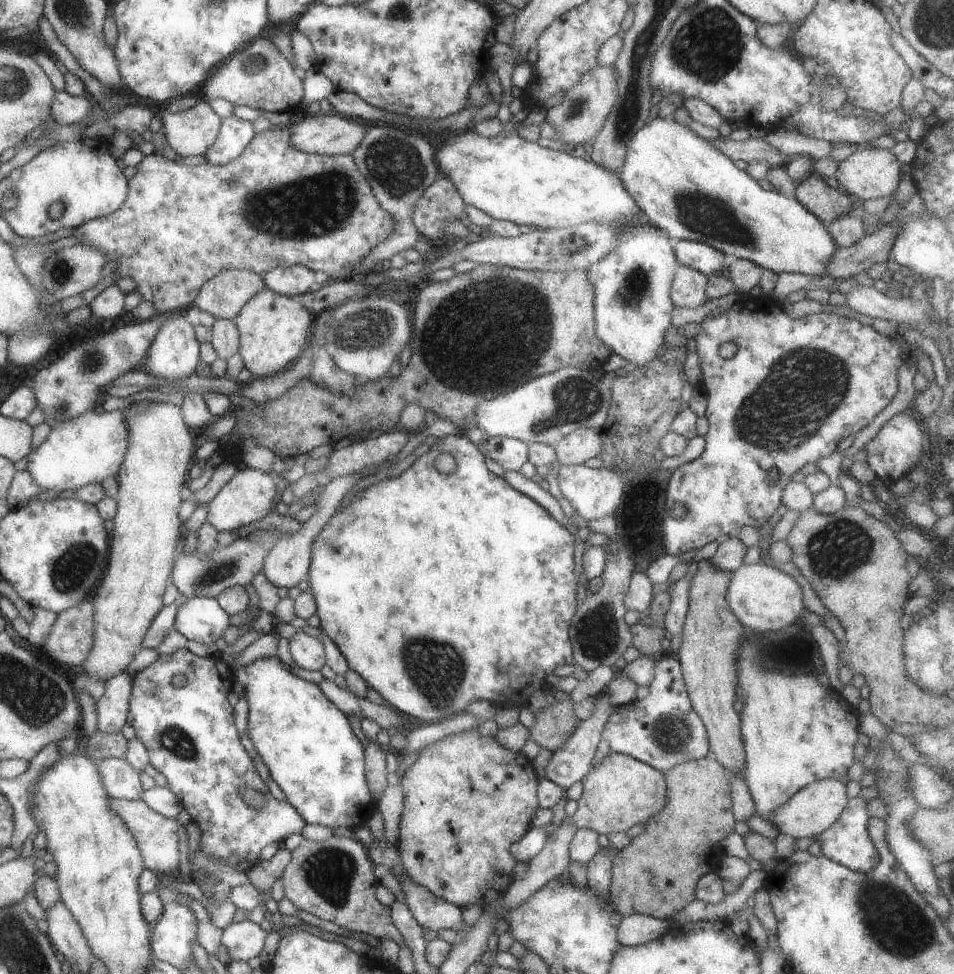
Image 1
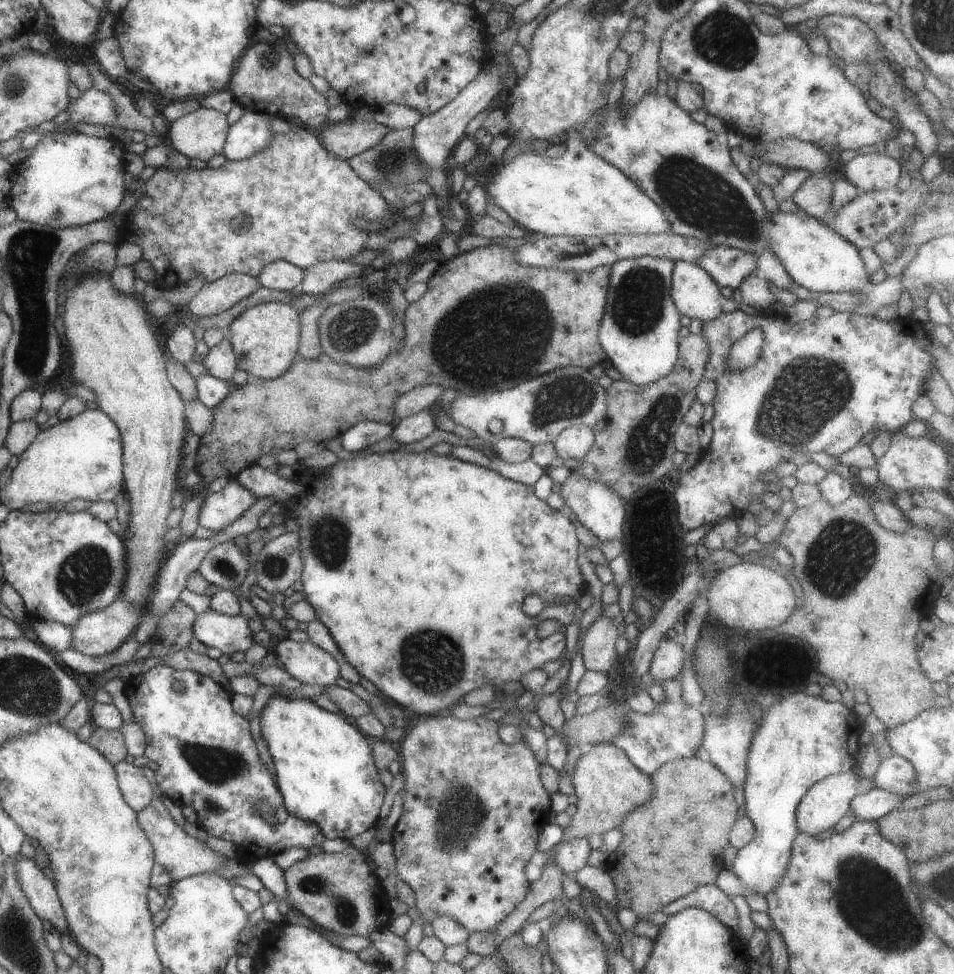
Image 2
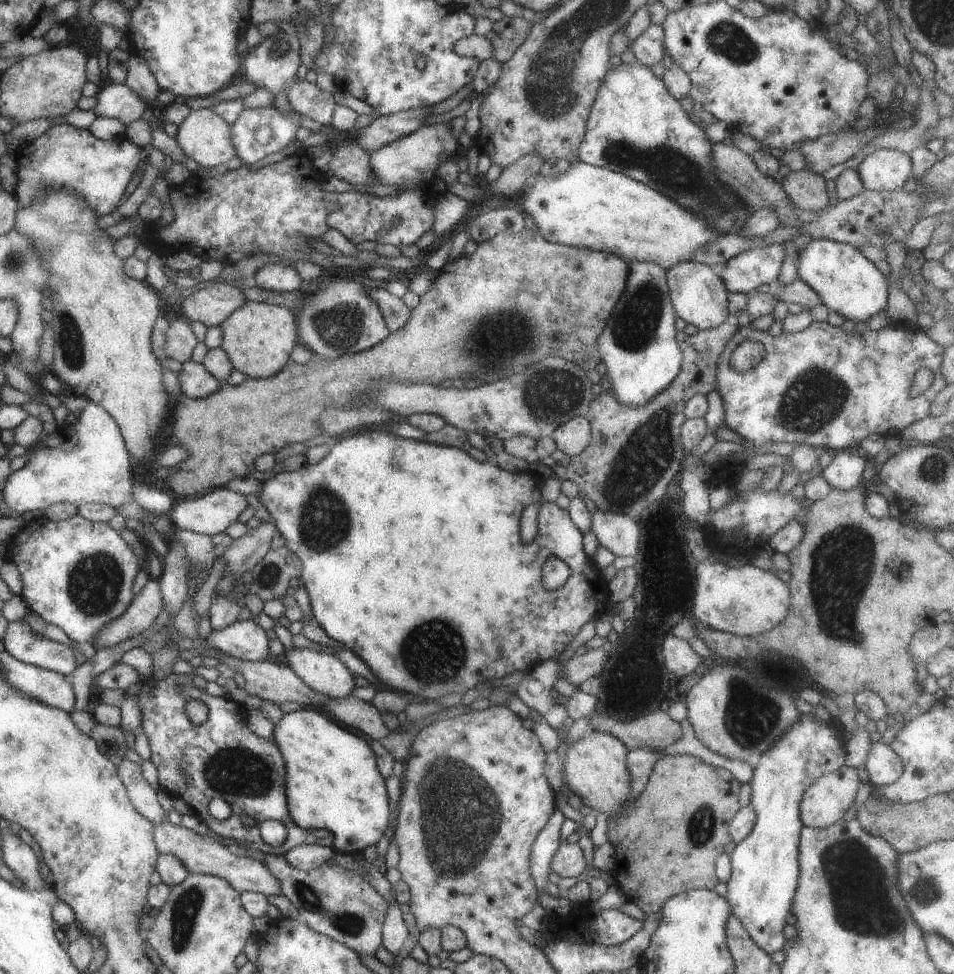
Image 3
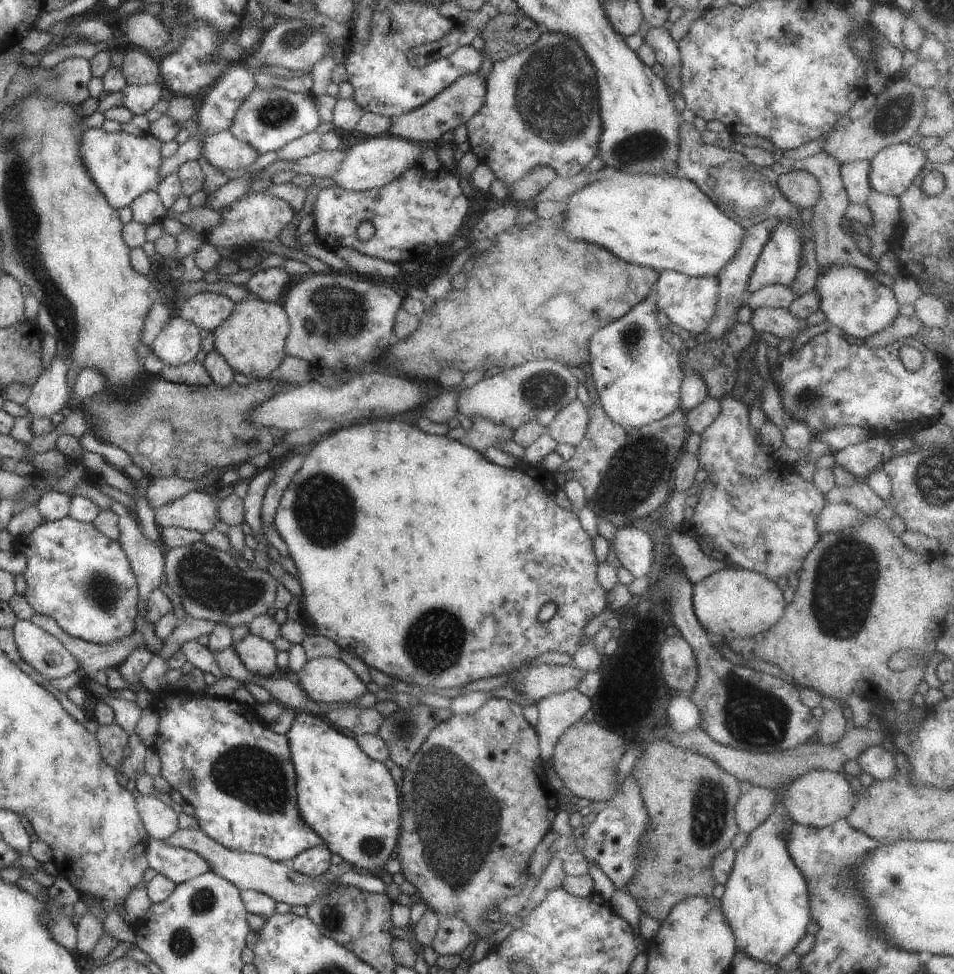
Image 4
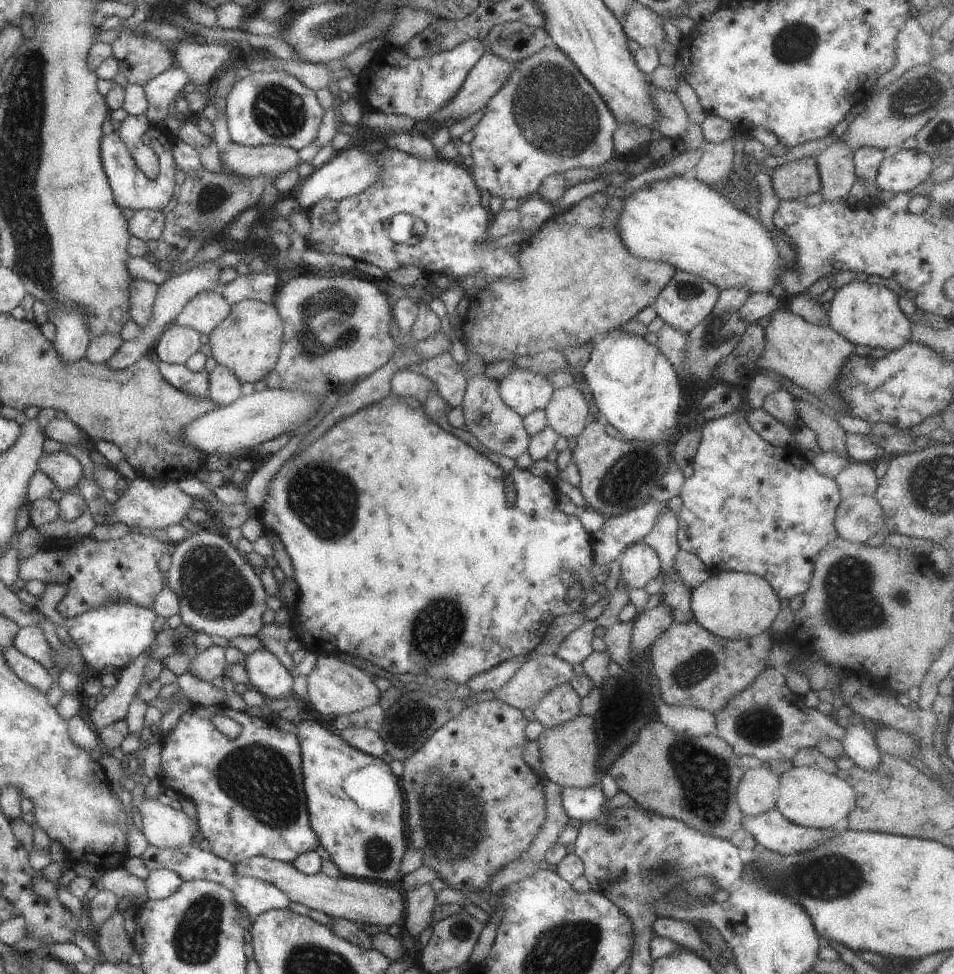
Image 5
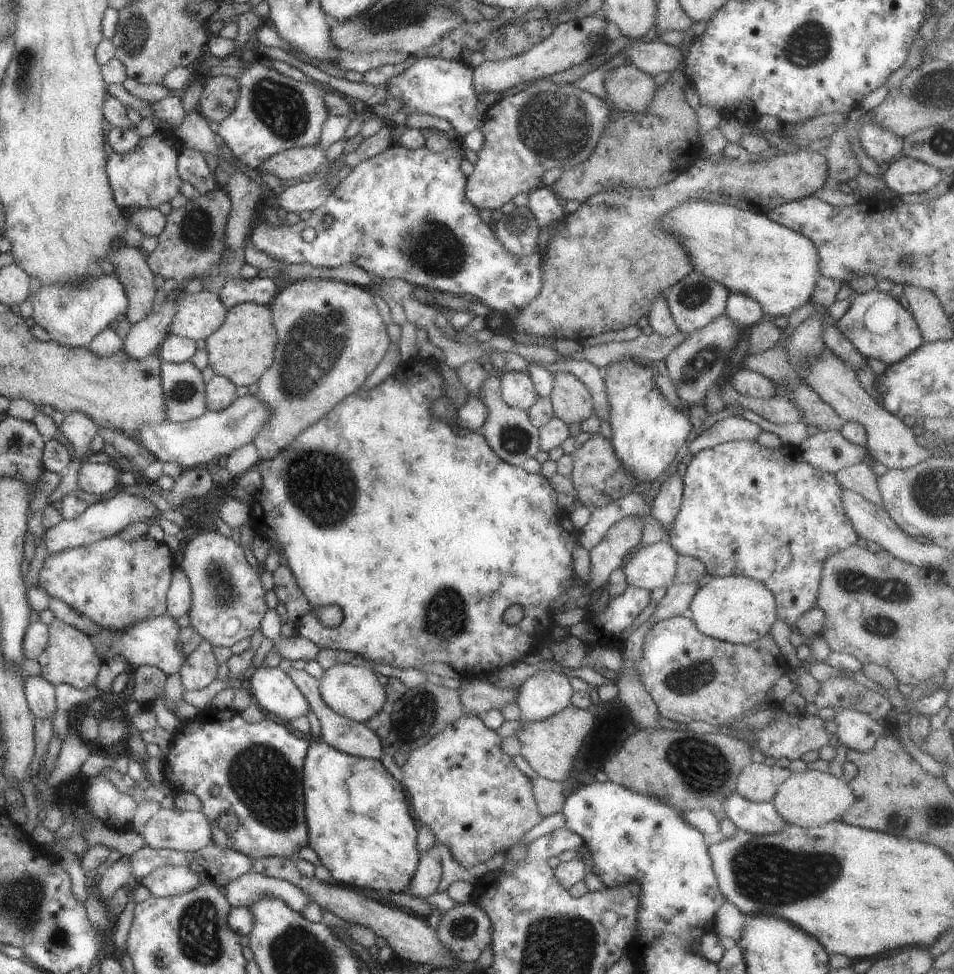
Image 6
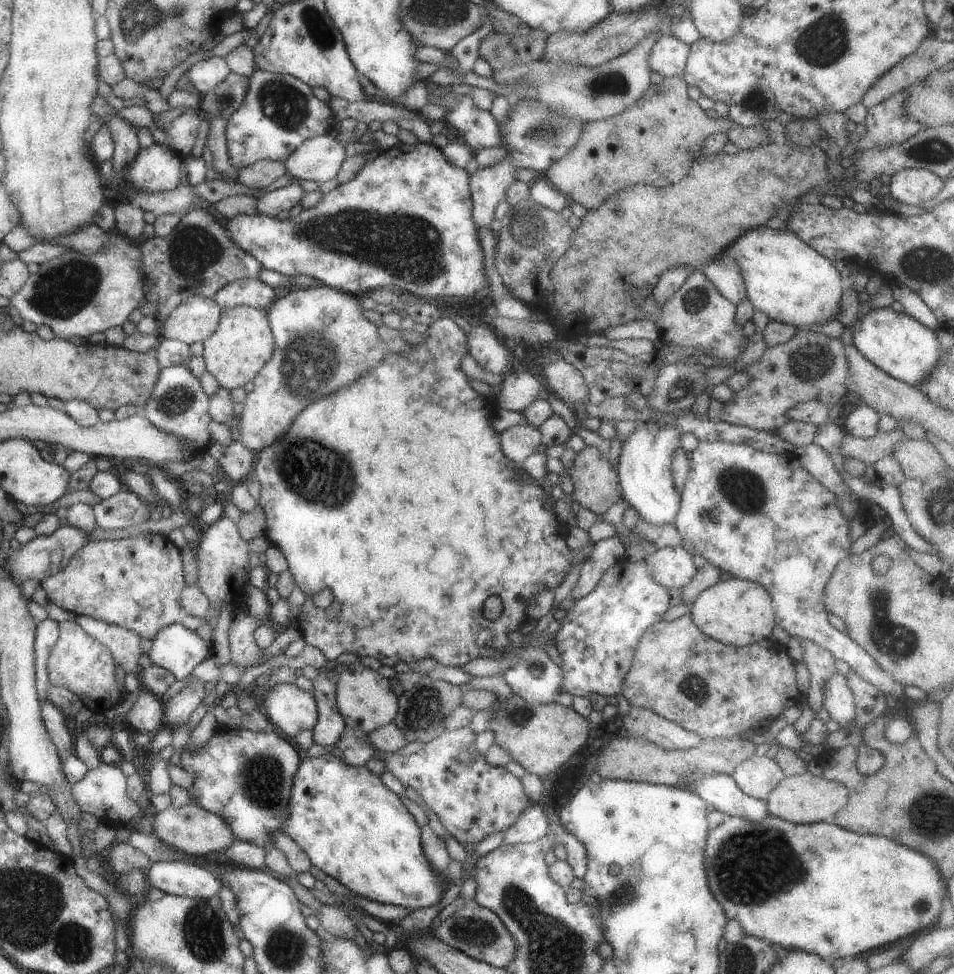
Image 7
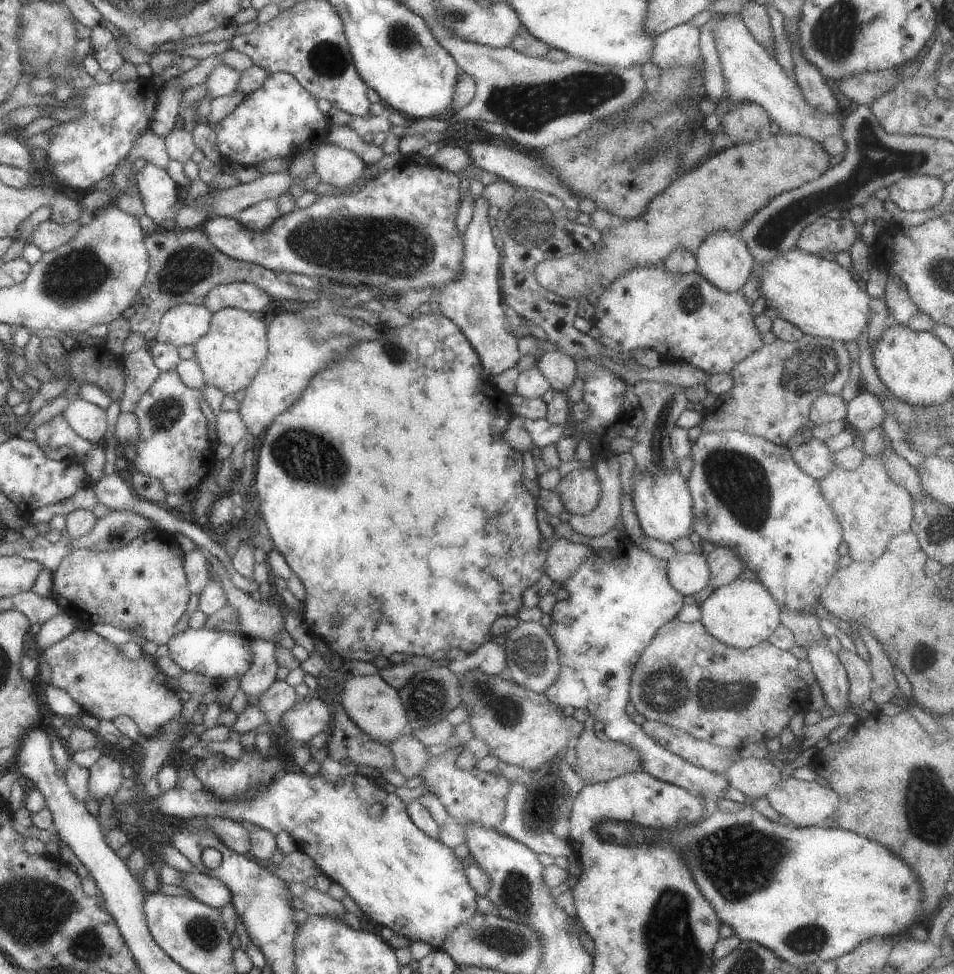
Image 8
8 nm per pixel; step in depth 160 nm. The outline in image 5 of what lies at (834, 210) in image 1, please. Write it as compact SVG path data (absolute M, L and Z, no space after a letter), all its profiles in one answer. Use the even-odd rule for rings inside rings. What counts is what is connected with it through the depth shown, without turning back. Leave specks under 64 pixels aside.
M804 157L776 166L769 176L773 192L780 200L804 200L809 194L818 192L820 187L813 157Z

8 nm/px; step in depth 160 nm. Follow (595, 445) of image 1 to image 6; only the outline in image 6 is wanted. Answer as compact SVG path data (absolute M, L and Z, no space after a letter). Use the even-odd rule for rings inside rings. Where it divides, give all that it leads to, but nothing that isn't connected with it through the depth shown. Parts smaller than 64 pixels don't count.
M553 373L553 382L547 398L552 413L566 425L583 422L592 414L589 391L571 373Z

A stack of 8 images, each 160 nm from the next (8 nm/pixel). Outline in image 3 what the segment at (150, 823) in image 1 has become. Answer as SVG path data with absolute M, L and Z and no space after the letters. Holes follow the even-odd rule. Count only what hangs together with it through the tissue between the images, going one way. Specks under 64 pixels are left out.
M166 819L152 824L152 841L158 854L171 855L183 865L188 873L201 873L219 877L227 881L238 893L241 891L253 891L263 896L279 895L279 881L267 870L267 867L251 857L235 856L231 854L229 847L221 845L207 835L199 835L182 827L171 825Z

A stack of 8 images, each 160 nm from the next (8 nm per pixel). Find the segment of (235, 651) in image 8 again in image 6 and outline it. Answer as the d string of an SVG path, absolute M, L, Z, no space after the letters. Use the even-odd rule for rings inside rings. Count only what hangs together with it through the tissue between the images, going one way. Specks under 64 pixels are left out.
M167 615L144 618L131 623L124 629L111 630L107 627L96 626L97 632L89 635L88 639L89 642L92 642L96 655L103 662L115 655L123 656L123 660L127 662L131 670L139 665L151 665L167 676L176 673L187 656L181 654L181 651L177 648L175 637L178 627L175 621Z

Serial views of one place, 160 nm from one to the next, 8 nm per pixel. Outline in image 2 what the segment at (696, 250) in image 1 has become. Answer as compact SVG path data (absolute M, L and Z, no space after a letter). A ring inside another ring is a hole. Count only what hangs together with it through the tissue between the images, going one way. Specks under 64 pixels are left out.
M711 247L696 258L700 266L718 287L735 289L743 278L748 277L755 268L755 256L733 247Z

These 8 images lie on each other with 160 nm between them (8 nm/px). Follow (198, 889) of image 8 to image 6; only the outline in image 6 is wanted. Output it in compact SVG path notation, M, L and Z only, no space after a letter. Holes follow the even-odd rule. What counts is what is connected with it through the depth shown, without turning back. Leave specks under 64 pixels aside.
M163 865L140 878L138 885L145 886L151 897L170 897L191 890L199 883L188 868Z

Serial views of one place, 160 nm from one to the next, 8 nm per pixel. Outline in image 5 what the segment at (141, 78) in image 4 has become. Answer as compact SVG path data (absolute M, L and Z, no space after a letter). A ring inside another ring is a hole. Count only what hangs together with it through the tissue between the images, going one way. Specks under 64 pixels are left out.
M137 28L121 29L119 35L110 44L111 56L117 61L118 72L122 72L128 83L143 86L153 77L161 74L173 64L172 51L163 42L153 39L144 39L142 33L136 33Z

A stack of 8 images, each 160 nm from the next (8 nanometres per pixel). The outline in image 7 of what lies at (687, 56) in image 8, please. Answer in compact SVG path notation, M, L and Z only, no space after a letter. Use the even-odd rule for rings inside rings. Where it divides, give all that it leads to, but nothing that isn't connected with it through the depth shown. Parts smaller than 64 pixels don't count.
M672 34L660 35L650 48L647 58L649 71L662 77L681 76L687 64L689 45Z

